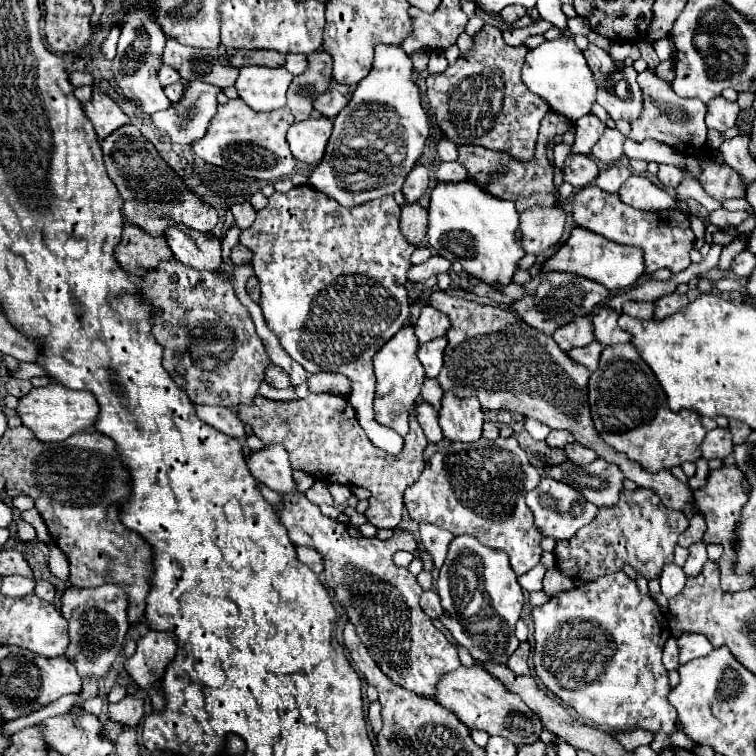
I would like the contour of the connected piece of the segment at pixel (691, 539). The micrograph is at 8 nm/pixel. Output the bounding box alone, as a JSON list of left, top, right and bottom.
[678,509,706,547]

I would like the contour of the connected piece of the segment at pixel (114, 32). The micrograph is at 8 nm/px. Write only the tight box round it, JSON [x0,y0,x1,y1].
[102,27,120,59]

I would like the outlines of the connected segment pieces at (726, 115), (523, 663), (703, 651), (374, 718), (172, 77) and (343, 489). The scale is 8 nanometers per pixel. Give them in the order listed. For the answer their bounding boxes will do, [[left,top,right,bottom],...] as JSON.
[[706,97,740,133],[508,641,530,675],[676,633,714,663],[368,701,382,733],[158,65,180,87],[328,483,352,505]]

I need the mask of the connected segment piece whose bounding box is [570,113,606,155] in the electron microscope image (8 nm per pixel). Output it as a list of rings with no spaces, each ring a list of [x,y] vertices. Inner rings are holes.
[[[592,113],[580,117],[574,125],[576,125],[576,140],[574,145],[571,146],[570,151],[590,155],[590,149],[600,139],[600,135],[604,133],[606,125],[596,115],[592,115]]]

